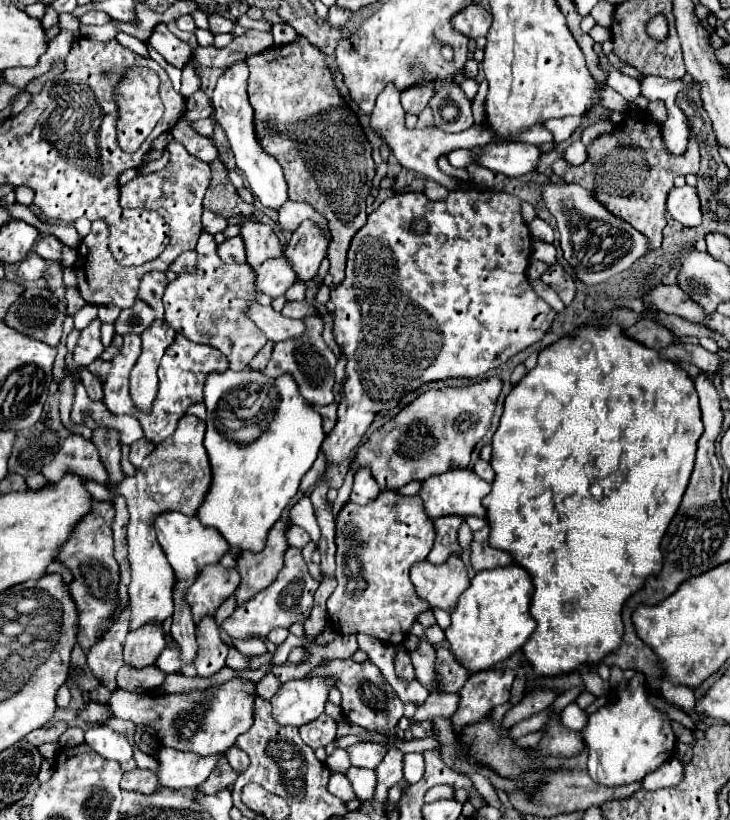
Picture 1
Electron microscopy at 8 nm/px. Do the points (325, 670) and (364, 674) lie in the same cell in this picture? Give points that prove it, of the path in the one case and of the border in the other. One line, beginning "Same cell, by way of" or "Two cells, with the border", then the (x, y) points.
Same cell, by way of (345, 666)

